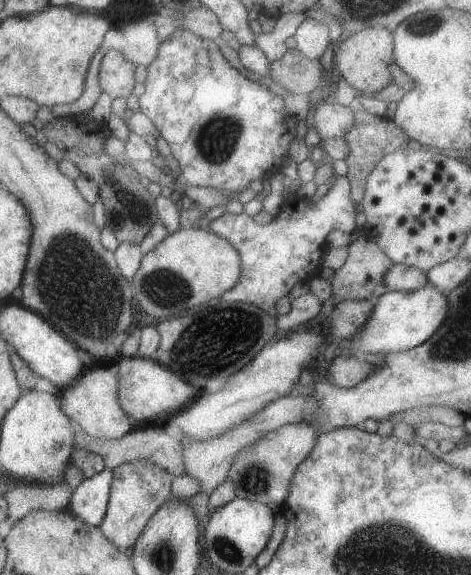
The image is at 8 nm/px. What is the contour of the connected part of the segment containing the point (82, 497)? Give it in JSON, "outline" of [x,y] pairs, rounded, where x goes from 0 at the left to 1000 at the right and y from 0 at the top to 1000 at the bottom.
{"outline":[[[227,812],[217,823],[178,835],[159,854],[151,887],[189,911],[214,917],[223,908],[246,821]]]}

